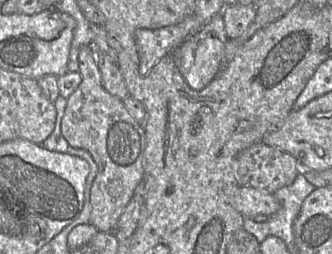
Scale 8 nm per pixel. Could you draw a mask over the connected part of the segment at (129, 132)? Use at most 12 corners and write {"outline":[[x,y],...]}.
{"outline":[[93,45],[61,133],[98,172],[90,224],[114,233],[144,176],[145,132],[104,89]]}

